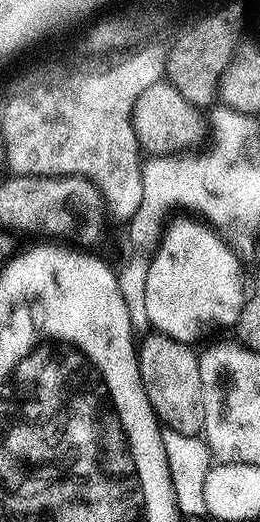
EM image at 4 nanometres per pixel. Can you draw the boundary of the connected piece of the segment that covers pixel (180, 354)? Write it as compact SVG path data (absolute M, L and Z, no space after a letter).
M156 331L148 332L138 342L137 352L143 390L149 395L149 403L160 426L181 435L200 436L205 423L205 398L201 392L199 353L190 344Z

